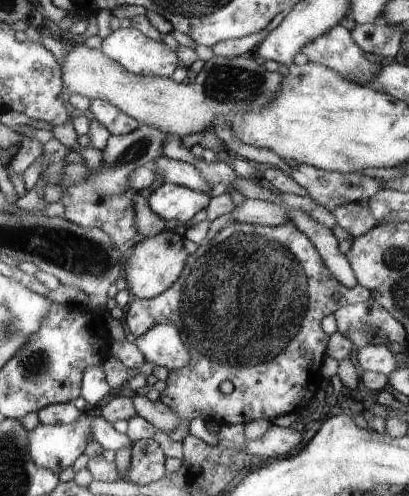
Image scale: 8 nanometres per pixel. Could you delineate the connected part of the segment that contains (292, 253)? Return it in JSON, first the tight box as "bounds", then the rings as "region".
{"bounds":[122,221,372,442],"region":[[[234,221],[220,230],[218,234],[213,232],[212,236],[209,236],[193,254],[189,254],[181,277],[172,286],[169,286],[168,290],[151,299],[132,298],[125,308],[122,321],[131,339],[142,336],[157,324],[175,324],[181,333],[184,344],[189,348],[190,364],[181,369],[169,371],[168,378],[166,378],[166,388],[160,392],[159,397],[160,401],[175,408],[181,414],[180,424],[169,433],[169,436],[175,441],[183,442],[184,438],[190,435],[188,427],[194,418],[202,418],[206,423],[216,421],[220,426],[238,423],[245,425],[250,420],[262,420],[264,418],[264,420],[272,421],[275,416],[300,412],[302,406],[307,408],[308,404],[311,403],[310,400],[316,396],[316,390],[318,390],[318,364],[322,364],[322,358],[326,354],[326,342],[328,342],[328,334],[324,334],[322,328],[320,328],[322,316],[334,314],[341,306],[361,303],[370,299],[372,299],[372,292],[366,287],[356,285],[353,288],[347,288],[340,283],[326,268],[324,259],[312,244],[312,241],[292,222],[277,227],[269,227],[268,225],[253,225],[252,223]]]}

